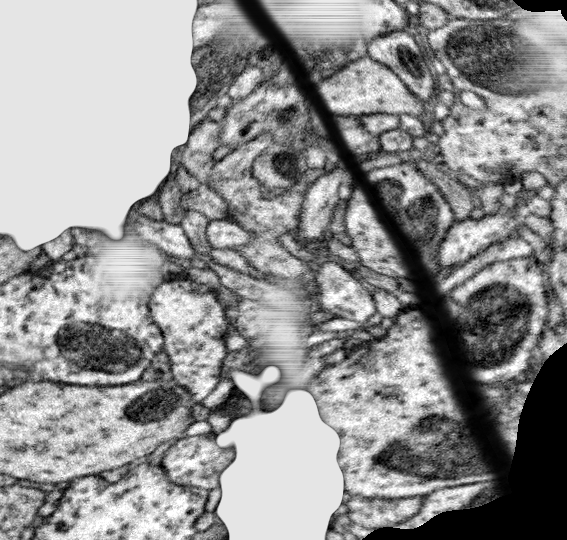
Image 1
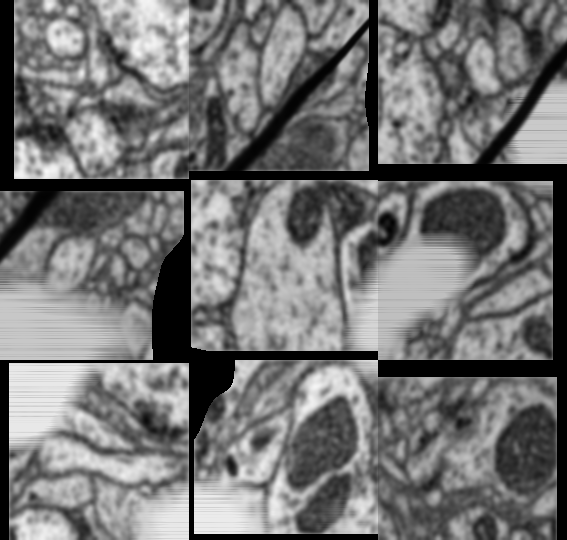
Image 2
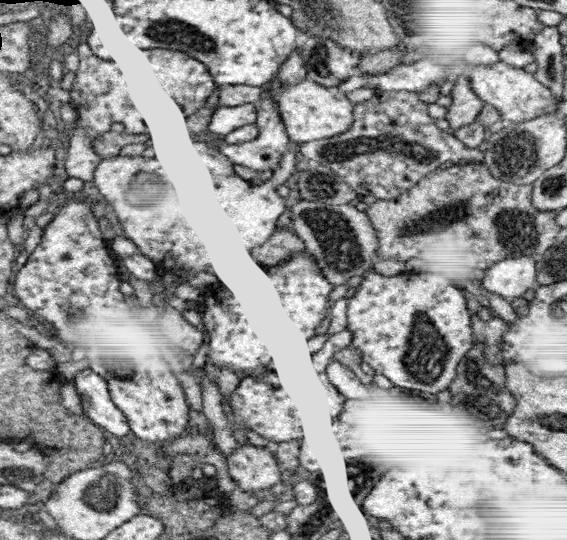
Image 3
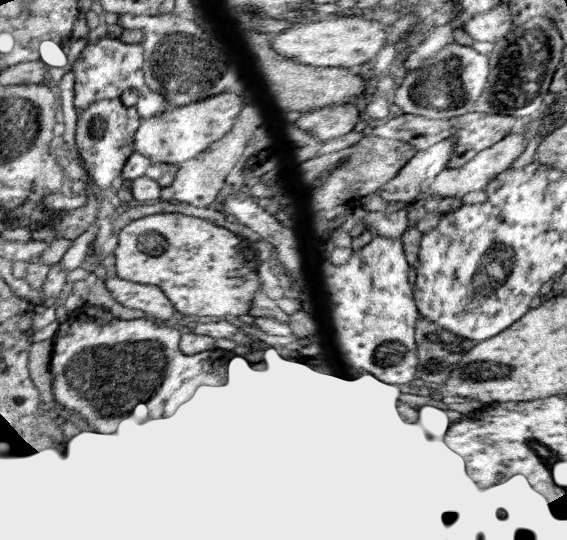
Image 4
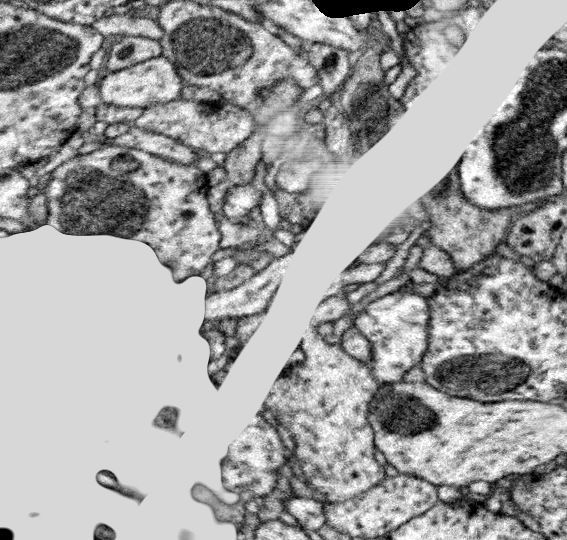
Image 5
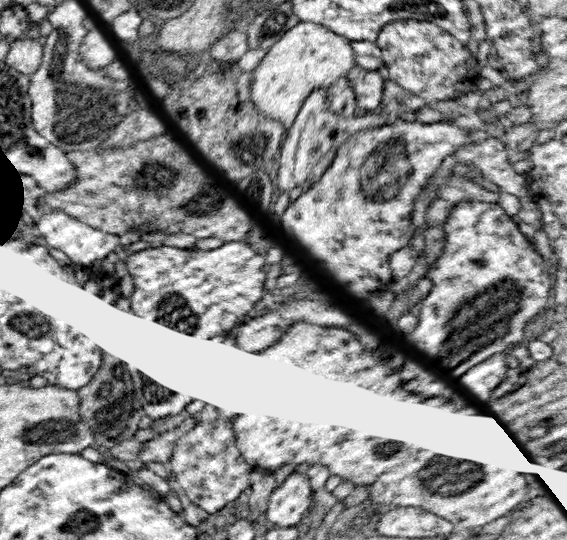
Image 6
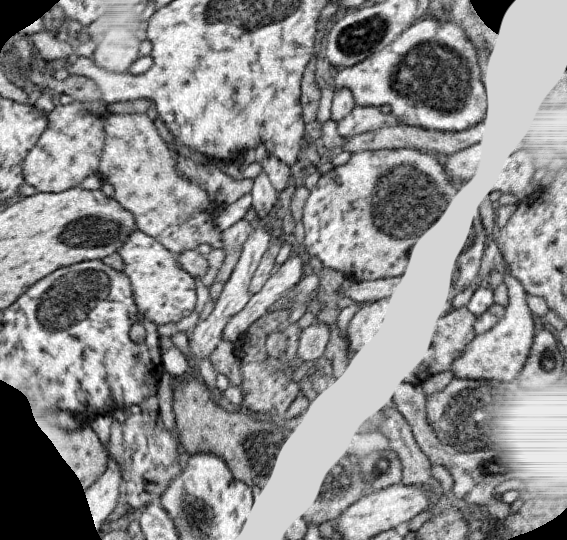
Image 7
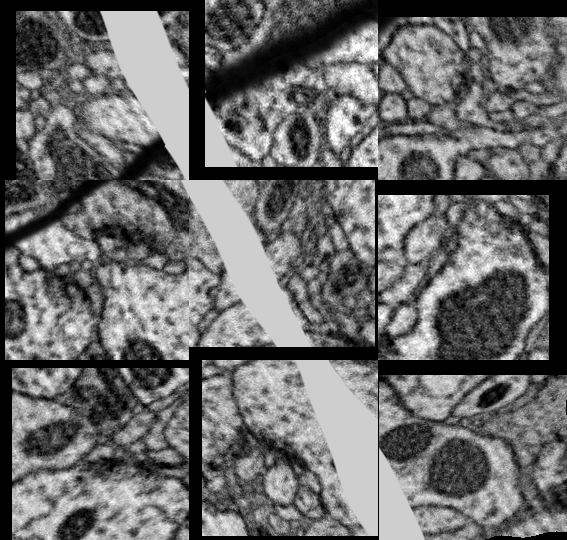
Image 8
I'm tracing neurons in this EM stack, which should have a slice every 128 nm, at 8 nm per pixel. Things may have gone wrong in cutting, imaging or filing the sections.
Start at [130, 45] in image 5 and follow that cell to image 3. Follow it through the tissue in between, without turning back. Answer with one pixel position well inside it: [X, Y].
[172, 87]

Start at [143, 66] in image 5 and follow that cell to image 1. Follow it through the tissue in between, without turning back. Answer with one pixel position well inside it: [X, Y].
[366, 86]

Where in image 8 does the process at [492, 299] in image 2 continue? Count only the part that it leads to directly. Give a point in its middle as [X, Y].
[424, 240]

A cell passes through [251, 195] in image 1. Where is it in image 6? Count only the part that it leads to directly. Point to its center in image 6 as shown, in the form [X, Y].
[150, 190]

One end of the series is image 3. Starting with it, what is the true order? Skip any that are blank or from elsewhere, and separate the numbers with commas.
3, 6, 8, 4, 2, 1, 7, 5

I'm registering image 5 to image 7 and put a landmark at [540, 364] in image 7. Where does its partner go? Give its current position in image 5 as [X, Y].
[132, 56]

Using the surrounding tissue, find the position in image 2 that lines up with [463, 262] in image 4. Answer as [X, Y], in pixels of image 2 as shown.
[387, 94]

